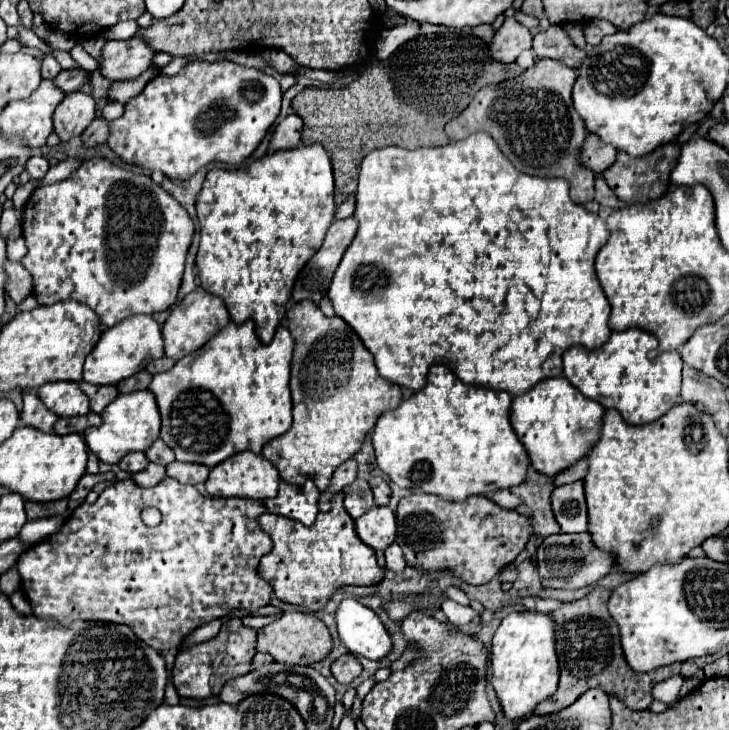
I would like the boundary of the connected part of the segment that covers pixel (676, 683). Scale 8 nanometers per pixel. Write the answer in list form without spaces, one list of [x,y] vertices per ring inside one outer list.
[[[672,675],[672,677],[656,683],[656,685],[652,687],[652,697],[658,699],[658,701],[664,701],[664,703],[674,701],[674,699],[678,697],[678,691],[680,691],[680,687],[682,687],[682,681],[684,681],[682,675]]]

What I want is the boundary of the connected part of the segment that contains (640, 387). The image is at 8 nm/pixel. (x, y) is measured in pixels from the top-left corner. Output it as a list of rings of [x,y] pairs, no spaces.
[[[642,329],[614,331],[598,349],[574,345],[564,353],[564,377],[586,397],[616,409],[630,425],[652,423],[680,401],[682,359],[678,351],[658,351],[658,339]]]

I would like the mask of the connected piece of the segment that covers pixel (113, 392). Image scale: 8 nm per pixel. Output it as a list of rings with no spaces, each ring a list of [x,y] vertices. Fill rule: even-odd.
[[[82,381],[82,391],[88,393],[90,397],[90,409],[94,413],[102,413],[104,407],[116,399],[118,395],[118,387],[116,385],[90,385],[86,381]]]

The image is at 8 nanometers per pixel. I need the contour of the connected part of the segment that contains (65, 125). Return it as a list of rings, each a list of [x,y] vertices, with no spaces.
[[[76,91],[68,93],[54,111],[54,131],[62,141],[80,135],[96,117],[96,101],[92,95]]]

